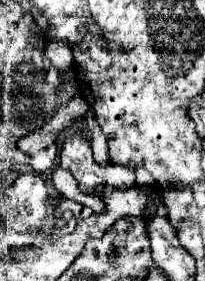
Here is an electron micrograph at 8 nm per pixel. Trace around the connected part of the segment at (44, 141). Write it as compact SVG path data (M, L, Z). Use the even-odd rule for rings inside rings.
M76 94L74 100L66 108L58 110L48 124L18 140L20 150L30 156L30 166L36 172L48 172L54 168L62 130L66 130L72 122L80 120L86 112L88 112L86 100L80 94Z

